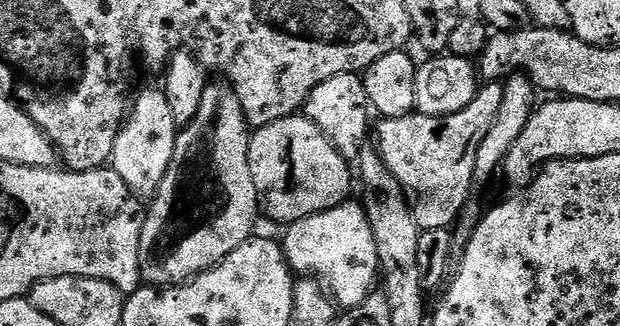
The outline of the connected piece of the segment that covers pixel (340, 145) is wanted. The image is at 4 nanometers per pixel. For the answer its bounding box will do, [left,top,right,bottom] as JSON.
[303,72,371,162]

